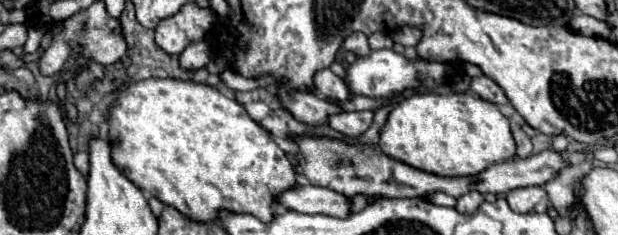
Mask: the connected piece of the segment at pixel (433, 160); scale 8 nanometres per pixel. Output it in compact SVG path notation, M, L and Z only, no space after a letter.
M412 93L388 115L380 147L388 157L440 177L478 175L494 163L516 157L516 141L508 119L494 103L480 97L474 99L470 93Z

